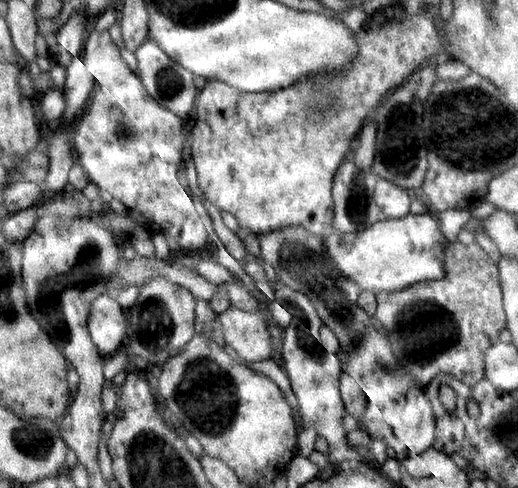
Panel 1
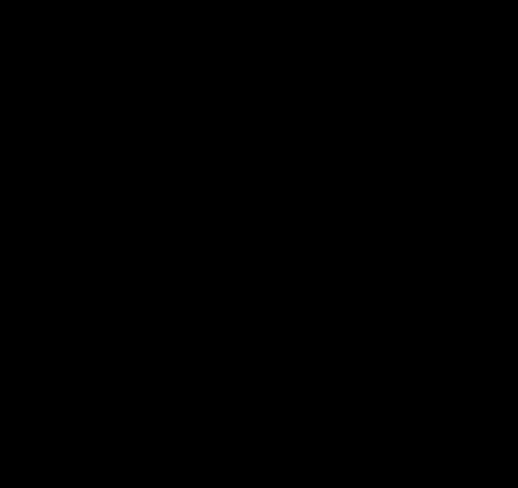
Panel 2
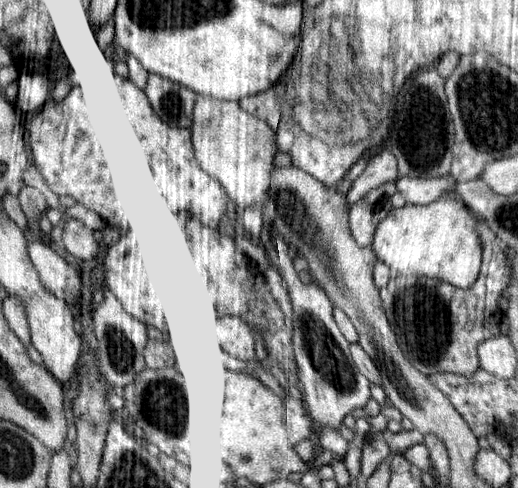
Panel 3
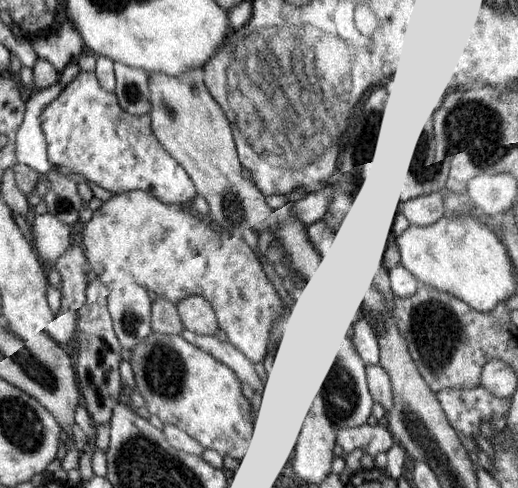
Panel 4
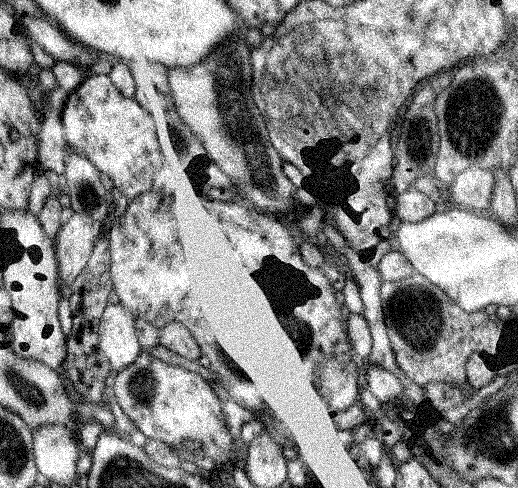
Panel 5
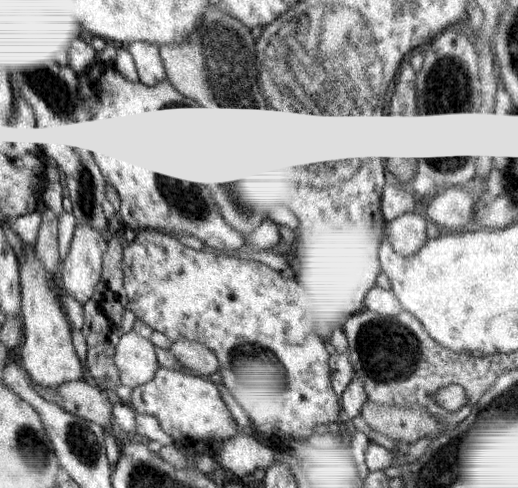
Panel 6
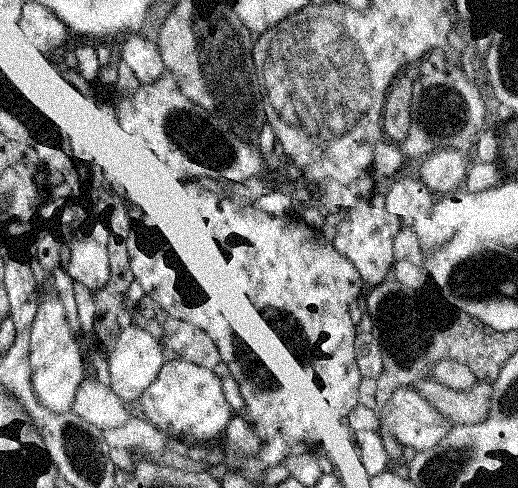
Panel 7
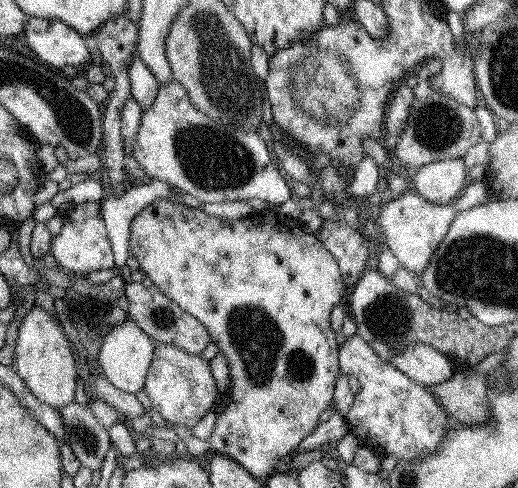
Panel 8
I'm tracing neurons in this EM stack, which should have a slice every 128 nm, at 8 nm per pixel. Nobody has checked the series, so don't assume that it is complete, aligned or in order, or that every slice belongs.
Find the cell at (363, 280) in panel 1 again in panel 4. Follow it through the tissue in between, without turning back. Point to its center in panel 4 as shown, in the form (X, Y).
(465, 257)

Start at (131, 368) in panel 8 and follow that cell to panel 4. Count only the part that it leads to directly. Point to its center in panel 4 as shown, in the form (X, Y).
(129, 303)

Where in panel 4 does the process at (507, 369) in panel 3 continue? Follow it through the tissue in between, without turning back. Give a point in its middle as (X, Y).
(498, 379)

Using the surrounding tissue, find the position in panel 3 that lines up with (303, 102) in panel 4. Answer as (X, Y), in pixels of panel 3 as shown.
(353, 83)

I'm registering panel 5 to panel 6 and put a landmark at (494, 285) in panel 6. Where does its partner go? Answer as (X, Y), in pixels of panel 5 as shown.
(507, 249)

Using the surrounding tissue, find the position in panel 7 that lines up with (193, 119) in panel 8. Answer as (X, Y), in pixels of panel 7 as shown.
(193, 102)

